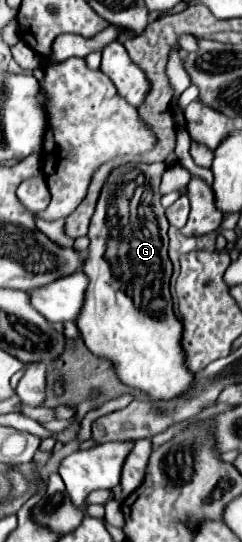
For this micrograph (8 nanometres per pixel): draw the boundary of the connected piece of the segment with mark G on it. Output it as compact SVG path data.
M166 163L120 165L108 177L96 213L90 221L90 247L84 273L90 277L84 309L76 321L86 347L114 365L120 381L132 389L144 391L152 401L170 401L192 389L194 373L186 367L186 351L182 347L182 323L174 315L170 277L172 261L168 257L168 219L160 205L160 179Z

